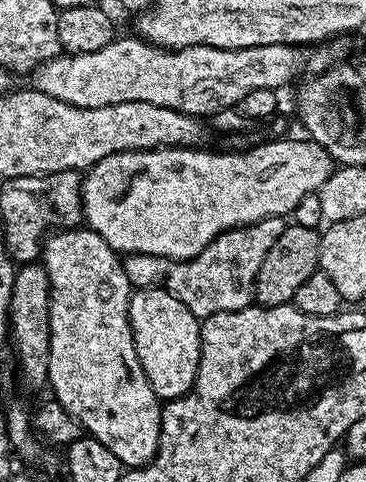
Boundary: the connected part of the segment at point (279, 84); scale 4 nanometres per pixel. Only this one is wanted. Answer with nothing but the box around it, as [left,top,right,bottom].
[29,38,337,118]

